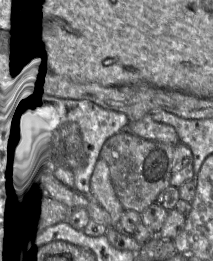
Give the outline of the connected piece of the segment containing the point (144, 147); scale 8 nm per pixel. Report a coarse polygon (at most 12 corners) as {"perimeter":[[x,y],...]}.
{"perimeter":[[122,131],[103,160],[122,214],[170,185],[173,148]]}

